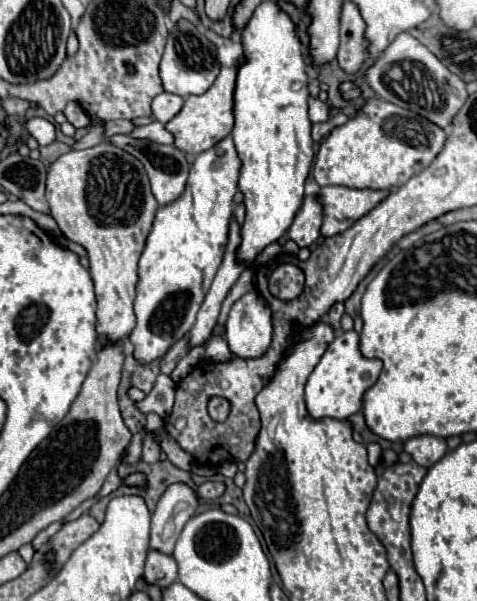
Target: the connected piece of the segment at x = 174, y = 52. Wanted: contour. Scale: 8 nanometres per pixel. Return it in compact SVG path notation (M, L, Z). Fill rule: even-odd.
M178 21L176 27L170 31L162 61L160 61L160 79L164 85L164 91L176 93L180 97L188 95L200 95L206 93L214 79L218 77L220 63L216 59L216 47L190 23L190 21Z

